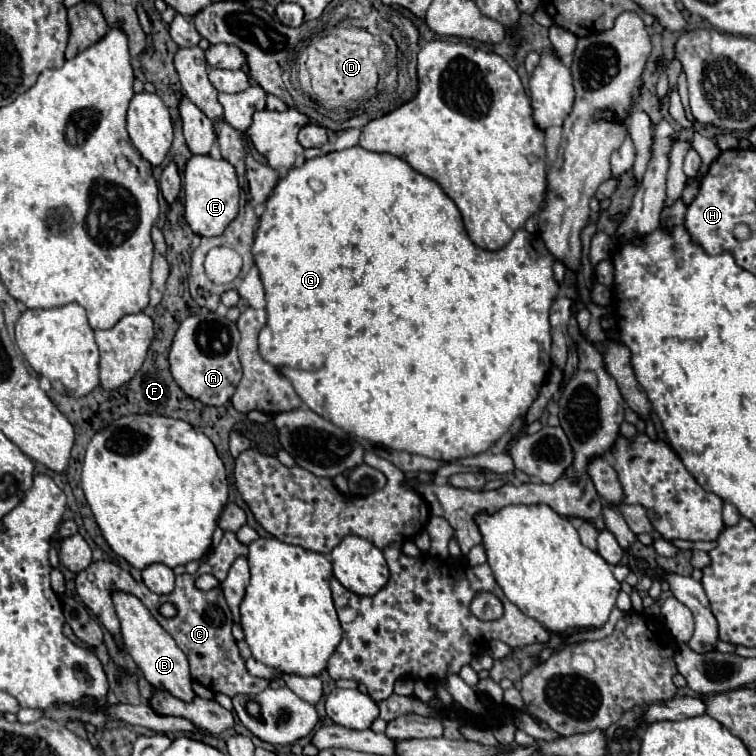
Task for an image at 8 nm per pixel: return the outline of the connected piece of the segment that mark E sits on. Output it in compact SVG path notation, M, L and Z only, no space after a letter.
M192 155L190 161L186 163L186 171L184 171L184 219L188 221L190 229L196 235L202 237L218 237L224 233L224 229L236 219L238 213L238 179L236 179L236 171L234 167L224 161L224 159L212 159L210 155Z

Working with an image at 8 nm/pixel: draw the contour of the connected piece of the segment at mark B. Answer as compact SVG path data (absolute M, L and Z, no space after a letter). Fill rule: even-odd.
M114 593L112 599L114 599L116 613L120 617L126 651L134 659L138 669L144 673L144 677L150 681L150 685L156 689L168 689L168 693L172 693L174 697L180 697L180 701L192 701L192 697L196 697L196 693L192 689L194 679L190 675L190 665L188 665L186 655L174 643L174 639L158 625L158 621L152 617L152 613L134 595Z

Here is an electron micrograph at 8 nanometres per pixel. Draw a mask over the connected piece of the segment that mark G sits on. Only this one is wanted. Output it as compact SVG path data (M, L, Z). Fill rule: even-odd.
M350 147L310 159L302 167L290 169L288 177L278 181L274 195L266 201L266 211L260 217L252 245L252 255L266 289L268 313L268 323L260 331L260 355L290 379L308 409L332 421L346 433L388 449L442 461L484 453L510 431L520 415L526 413L546 379L546 369L550 367L550 357L546 353L550 351L548 311L558 293L558 283L552 273L552 253L548 253L544 245L542 249L536 249L536 241L540 239L518 229L510 243L500 251L476 247L466 235L458 207L440 185L390 153L372 153L362 147Z

